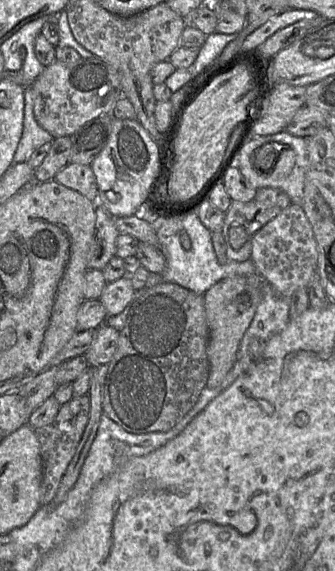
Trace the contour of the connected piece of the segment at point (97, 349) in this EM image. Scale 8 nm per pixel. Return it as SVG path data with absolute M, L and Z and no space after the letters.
M102 324L94 332L94 339L84 357L91 368L108 365L119 340L119 332L107 324Z

